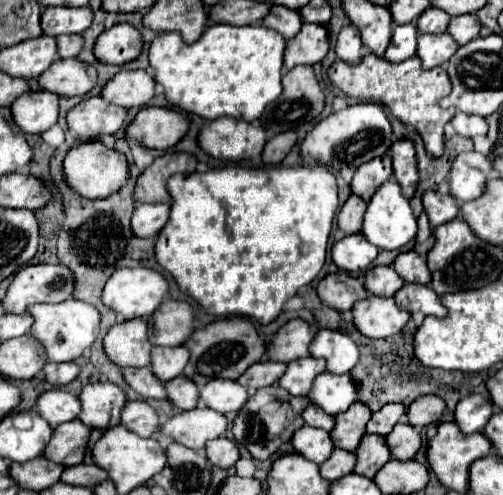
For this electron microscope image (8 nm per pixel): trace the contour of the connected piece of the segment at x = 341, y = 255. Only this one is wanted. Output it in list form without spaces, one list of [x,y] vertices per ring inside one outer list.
[[[362,233],[342,237],[332,245],[332,259],[342,271],[366,271],[378,255],[374,247]]]

